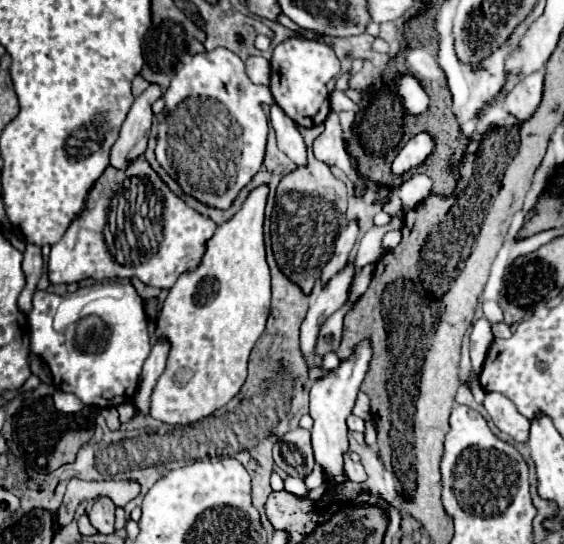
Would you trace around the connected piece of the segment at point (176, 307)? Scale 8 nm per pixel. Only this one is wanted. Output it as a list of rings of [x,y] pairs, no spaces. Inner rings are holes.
[[[264,185],[248,195],[244,207],[228,223],[216,229],[198,269],[180,275],[174,287],[168,291],[168,297],[164,299],[162,311],[156,319],[156,337],[168,339],[170,353],[166,371],[154,387],[150,405],[150,415],[162,423],[190,425],[212,415],[216,409],[224,407],[246,381],[248,355],[262,335],[270,313],[270,269],[266,263],[262,231],[266,195],[268,187]]]

